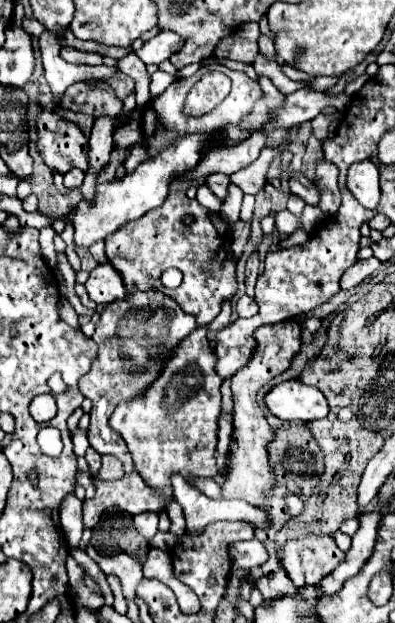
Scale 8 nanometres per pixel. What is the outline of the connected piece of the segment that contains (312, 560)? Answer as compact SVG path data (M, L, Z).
M307 534L297 540L287 540L281 552L281 566L295 586L317 584L345 558L345 552L329 534Z

